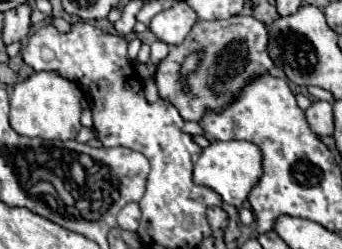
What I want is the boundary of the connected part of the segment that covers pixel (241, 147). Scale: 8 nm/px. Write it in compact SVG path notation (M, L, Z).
M213 141L203 153L199 155L195 169L193 169L193 183L209 187L217 191L223 201L234 207L241 207L263 173L263 163L261 163L261 153L255 143L249 141Z

